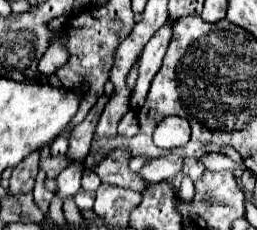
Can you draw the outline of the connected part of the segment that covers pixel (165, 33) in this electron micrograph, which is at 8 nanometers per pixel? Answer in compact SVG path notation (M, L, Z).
M169 18L165 22L165 26L161 30L157 30L157 34L143 48L143 54L141 54L141 60L139 60L137 82L135 82L135 88L131 92L131 110L137 110L145 104L145 96L149 92L151 80L159 72L161 60L167 52L167 44L171 40L171 26L173 26L173 18Z

